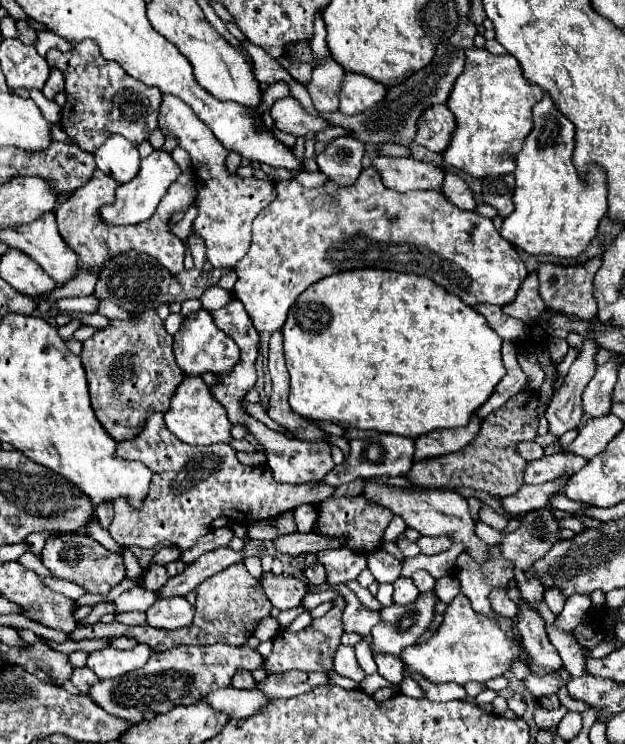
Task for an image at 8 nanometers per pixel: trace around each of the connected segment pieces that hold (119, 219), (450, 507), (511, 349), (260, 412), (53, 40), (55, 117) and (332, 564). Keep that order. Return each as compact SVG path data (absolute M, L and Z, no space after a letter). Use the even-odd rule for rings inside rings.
M153 150L147 158L141 160L139 174L131 182L127 182L127 186L117 186L115 202L99 208L101 222L113 224L113 226L129 226L129 224L141 224L141 222L149 220L151 214L155 212L155 208L159 206L161 198L167 194L167 188L171 186L171 182L175 182L175 176L179 176L179 174L181 174L181 170L169 152Z
M365 482L363 496L379 504L383 508L389 508L393 514L399 514L409 528L419 530L423 536L451 536L455 542L463 542L465 550L473 558L487 558L487 552L491 546L481 542L475 536L475 522L469 516L467 500L459 496L457 492L441 492L441 490L407 490L407 488L397 488L389 484L379 484L379 482Z
M503 340L503 362L505 362L505 378L497 384L493 396L477 410L479 414L479 420L485 420L493 410L499 408L499 404L507 402L509 398L513 398L515 394L523 392L529 384L525 372L521 370L519 362L517 362L517 348L515 348L515 342L509 342L509 340Z
M245 400L245 402L243 402L243 407L251 416L265 424L271 430L280 433L286 432L286 429L283 426L278 425L278 423L270 419L270 417L267 414L267 411L260 404L250 403Z
M39 32L39 34L37 34L37 44L35 44L35 48L37 48L39 54L47 54L51 48L71 50L73 44L71 44L67 38L55 34L55 32Z
M35 90L35 92L29 92L29 98L39 106L39 110L43 112L43 118L49 122L49 124L55 124L59 122L59 106L47 98L43 98L43 92L41 90Z
M321 550L319 562L327 570L327 582L331 586L341 586L347 584L349 580L355 580L361 570L367 568L367 558L361 554L351 554L351 550Z

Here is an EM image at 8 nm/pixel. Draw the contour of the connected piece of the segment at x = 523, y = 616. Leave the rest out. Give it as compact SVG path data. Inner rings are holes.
M519 608L519 632L523 636L523 646L525 652L529 654L529 670L535 676L547 676L555 670L561 668L561 658L555 646L549 642L543 618L533 610L533 608Z

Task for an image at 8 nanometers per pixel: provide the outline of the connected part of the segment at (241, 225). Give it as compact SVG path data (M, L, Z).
M165 94L161 112L159 112L159 129L174 136L178 140L178 146L189 153L191 164L197 180L197 218L193 222L193 230L203 238L205 242L205 254L207 260L213 264L213 268L233 268L235 262L239 262L251 242L251 222L255 216L269 206L275 196L275 186L267 180L259 178L241 178L237 174L229 174L226 165L225 148L215 142L215 136L211 130L201 122L193 110L183 104L183 100Z

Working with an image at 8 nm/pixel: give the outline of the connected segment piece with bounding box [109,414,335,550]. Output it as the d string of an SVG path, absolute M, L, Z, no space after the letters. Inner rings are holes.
M151 414L143 432L137 438L119 442L115 452L119 458L143 462L153 472L149 494L139 510L131 508L125 498L117 498L113 502L115 518L109 526L109 534L125 548L155 548L159 542L171 542L181 550L189 550L199 536L205 536L211 530L213 520L219 516L249 526L253 522L273 520L301 504L317 506L335 492L335 488L323 480L307 484L279 484L273 480L267 464L243 466L229 444L185 444L171 434L167 426L163 426L163 414Z

